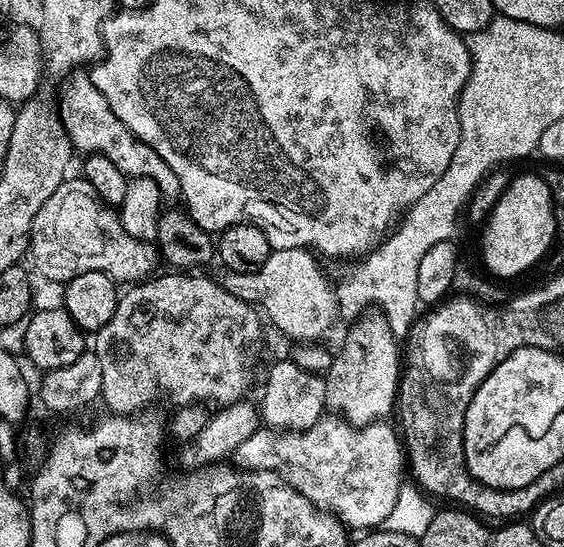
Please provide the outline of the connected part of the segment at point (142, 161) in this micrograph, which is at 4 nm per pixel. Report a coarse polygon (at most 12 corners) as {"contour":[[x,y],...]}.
{"contour":[[79,69],[57,110],[72,148],[104,155],[164,200],[180,198],[177,173],[109,109]]}

